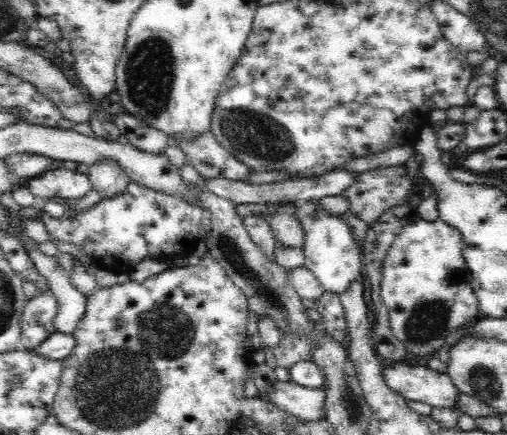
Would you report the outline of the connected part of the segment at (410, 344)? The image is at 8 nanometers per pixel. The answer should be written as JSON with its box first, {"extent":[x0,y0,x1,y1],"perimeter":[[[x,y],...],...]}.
{"extent":[380,218,482,355],"perimeter":[[[439,218],[433,223],[417,219],[414,223],[406,224],[389,246],[382,265],[380,297],[387,306],[391,333],[411,355],[433,355],[441,349],[451,332],[471,324],[475,317],[482,317],[473,292],[471,274],[461,254],[461,238],[457,227],[450,227]]]}

